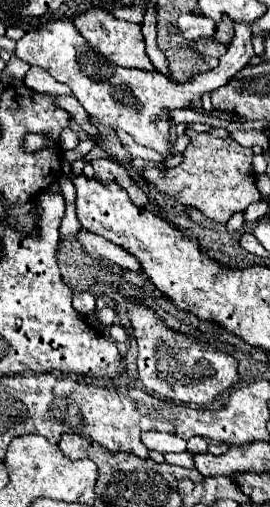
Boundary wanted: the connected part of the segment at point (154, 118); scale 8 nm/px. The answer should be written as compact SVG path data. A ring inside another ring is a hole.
M54 19L46 25L38 25L16 43L16 55L28 65L38 65L46 69L56 81L66 83L80 105L88 111L90 117L96 117L102 125L122 129L134 137L136 143L150 147L162 155L170 153L170 123L162 119L170 109L184 109L196 103L204 93L214 91L228 83L240 69L248 65L254 57L252 31L244 23L236 23L236 35L228 45L228 53L220 59L216 69L210 69L204 75L194 75L190 83L172 83L168 77L158 71L148 73L142 69L126 69L110 63L102 53L94 51L86 39L78 33L70 19Z

